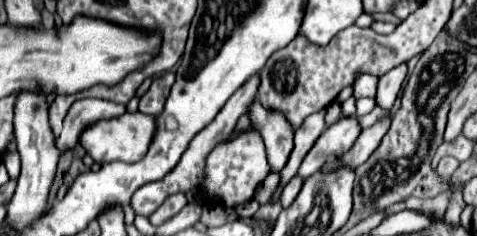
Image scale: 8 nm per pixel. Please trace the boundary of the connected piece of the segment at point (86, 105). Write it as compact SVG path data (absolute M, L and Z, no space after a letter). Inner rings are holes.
M92 98L78 100L68 110L68 116L64 118L64 130L56 138L58 152L64 154L66 150L72 150L74 146L78 146L80 136L82 136L80 132L84 132L88 126L96 124L98 120L118 118L124 112L126 112L126 106L122 106L122 104L112 104L112 102L104 102L104 100L92 100Z

